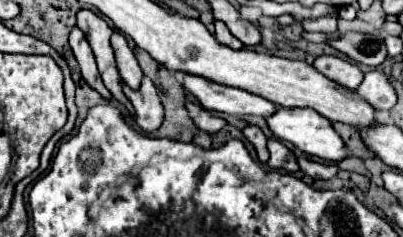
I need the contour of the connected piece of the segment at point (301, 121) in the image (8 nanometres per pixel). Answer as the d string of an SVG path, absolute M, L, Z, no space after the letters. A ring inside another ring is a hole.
M279 107L271 117L267 117L267 125L277 139L293 143L303 153L309 153L309 155L315 155L315 157L321 157L321 159L329 159L333 163L339 163L339 161L349 157L349 151L347 151L343 139L339 137L339 133L333 129L331 121L323 119L323 115L319 115L315 109L285 109L285 107Z

